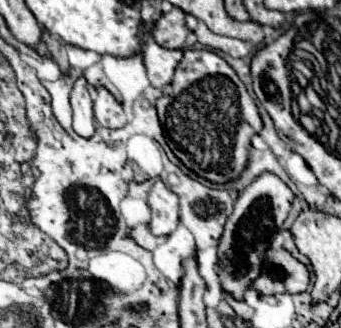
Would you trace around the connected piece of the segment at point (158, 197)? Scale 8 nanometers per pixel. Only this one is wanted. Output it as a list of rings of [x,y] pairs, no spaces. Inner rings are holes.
[[[157,181],[149,191],[151,223],[149,229],[153,235],[171,235],[179,223],[179,199],[171,193],[161,181]]]

